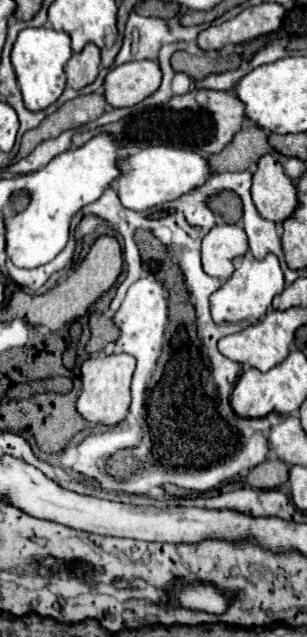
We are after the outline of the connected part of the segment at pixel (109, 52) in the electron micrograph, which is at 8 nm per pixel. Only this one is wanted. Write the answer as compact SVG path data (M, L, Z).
M122 33L116 37L116 43L114 43L112 47L104 47L104 49L102 49L102 67L106 67L106 69L112 67L114 57L118 55L120 47L122 47Z

